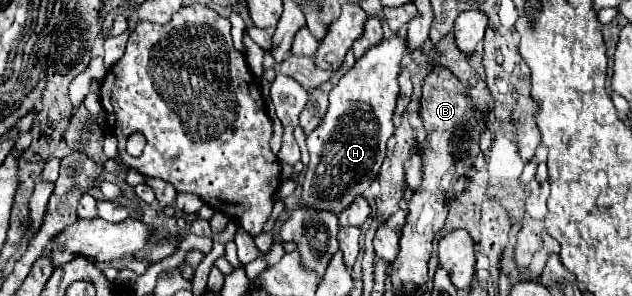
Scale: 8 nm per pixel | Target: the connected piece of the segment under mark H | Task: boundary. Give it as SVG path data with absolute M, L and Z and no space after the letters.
M399 34L383 38L379 46L369 48L329 92L329 108L323 122L307 134L311 162L303 174L301 202L315 210L333 214L349 208L377 178L385 160L387 140L393 136L393 114L399 96L397 76L401 60L407 52L407 42Z

